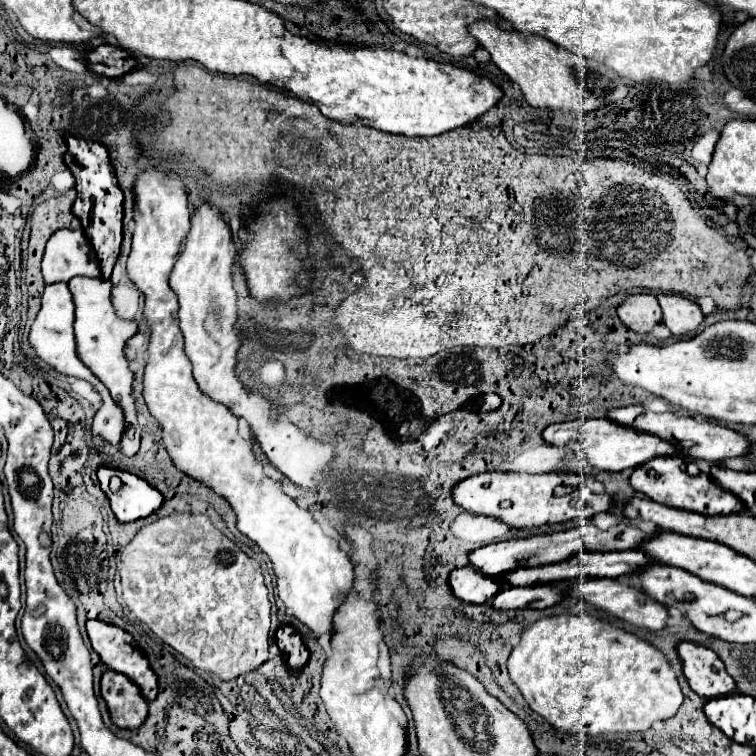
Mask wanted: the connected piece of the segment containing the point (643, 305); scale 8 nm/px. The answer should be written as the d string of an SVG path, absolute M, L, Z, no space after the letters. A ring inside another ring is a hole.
M637 293L623 299L623 303L617 307L617 315L629 329L637 333L649 333L653 325L661 321L661 307L655 295Z

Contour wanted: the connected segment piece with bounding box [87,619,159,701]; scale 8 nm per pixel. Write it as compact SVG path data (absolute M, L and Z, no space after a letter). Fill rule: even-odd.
M91 619L91 621L87 621L87 635L91 639L91 647L95 649L95 653L101 657L101 661L109 669L127 675L141 689L141 693L143 693L143 697L147 701L153 701L157 697L157 691L159 691L157 675L151 671L147 655L143 653L143 649L135 643L135 639L127 631L123 631L117 625L111 625L111 623L105 623L105 621L99 621L99 619Z

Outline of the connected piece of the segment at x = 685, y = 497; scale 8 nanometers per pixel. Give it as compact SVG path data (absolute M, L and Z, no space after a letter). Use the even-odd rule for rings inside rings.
M655 457L649 463L637 465L629 477L629 483L635 491L647 495L657 503L677 507L677 509L697 511L703 515L729 515L743 509L735 495L729 495L729 491L715 487L709 475L703 473L697 467L697 463L685 457ZM671 499L679 499L679 501L671 501Z

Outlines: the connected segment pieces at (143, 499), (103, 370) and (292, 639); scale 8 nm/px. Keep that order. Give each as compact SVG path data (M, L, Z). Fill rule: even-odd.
M99 467L97 477L101 483L101 489L111 501L111 509L119 523L133 523L139 519L147 519L165 503L165 497L155 487L151 487L149 483L145 483L133 473L127 473L121 469ZM111 477L119 477L123 481L123 489L119 493L111 493L109 489Z
M73 277L69 281L69 291L75 303L75 343L79 359L93 371L93 375L105 383L113 401L125 411L125 431L119 441L119 451L127 457L133 457L139 451L141 425L137 423L137 409L131 397L133 373L125 361L125 341L137 333L135 321L123 321L115 315L111 307L111 281L91 279L91 277Z
M291 625L279 627L277 635L275 635L275 641L281 649L281 655L285 659L285 665L289 667L289 671L297 673L307 665L309 651L307 651L301 635L295 631L295 627L291 627Z

